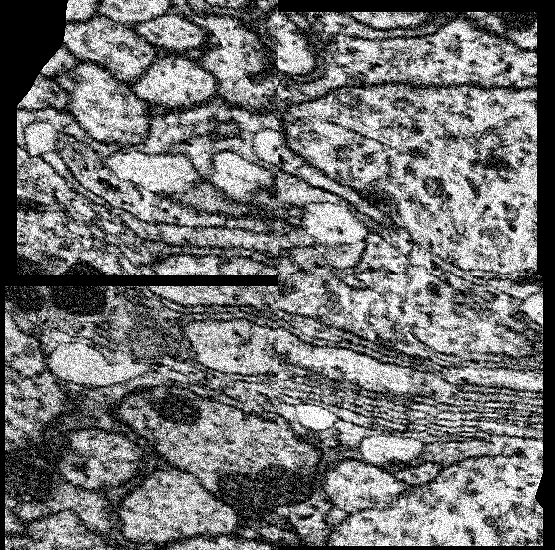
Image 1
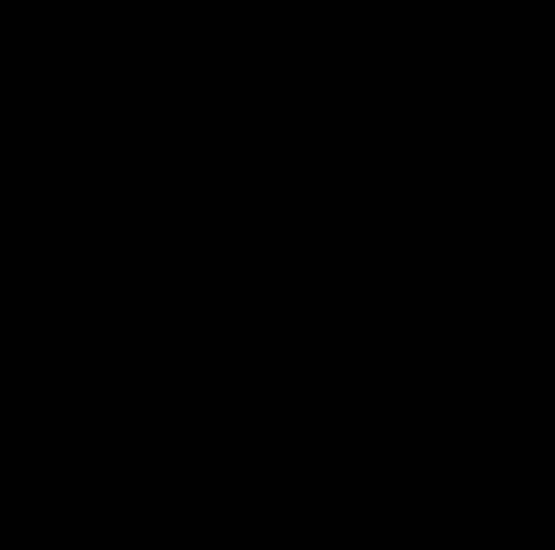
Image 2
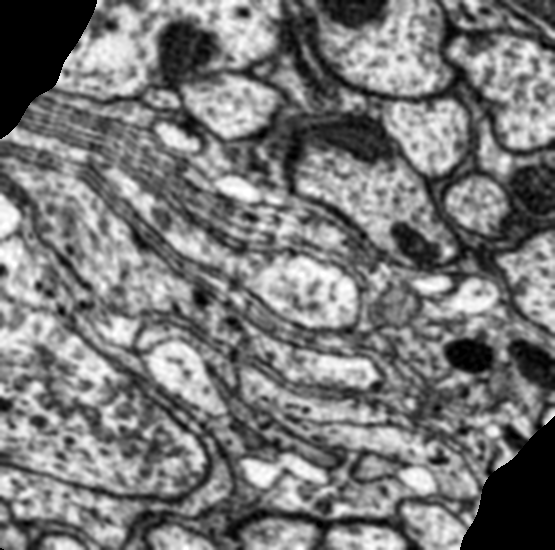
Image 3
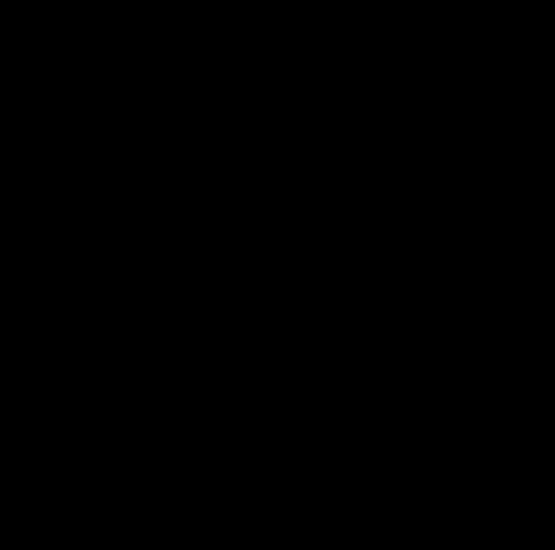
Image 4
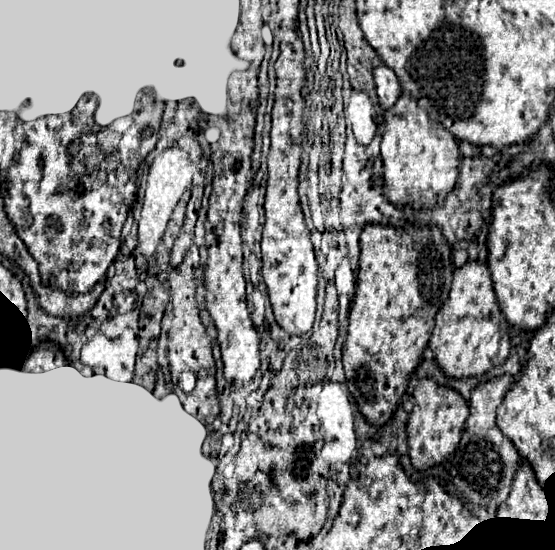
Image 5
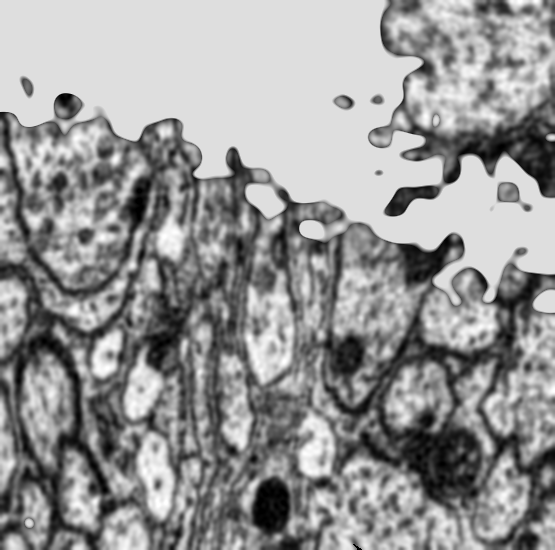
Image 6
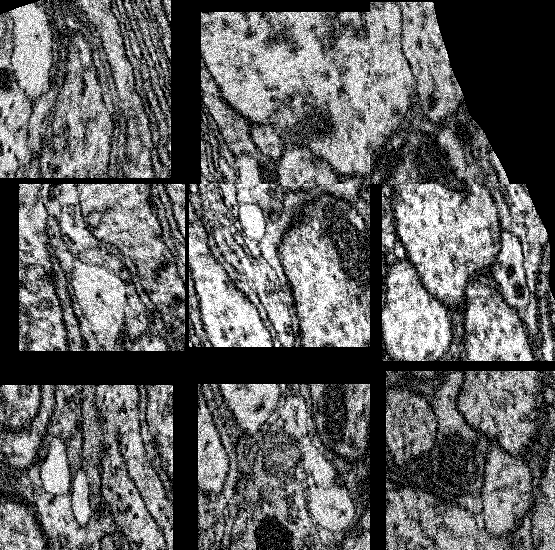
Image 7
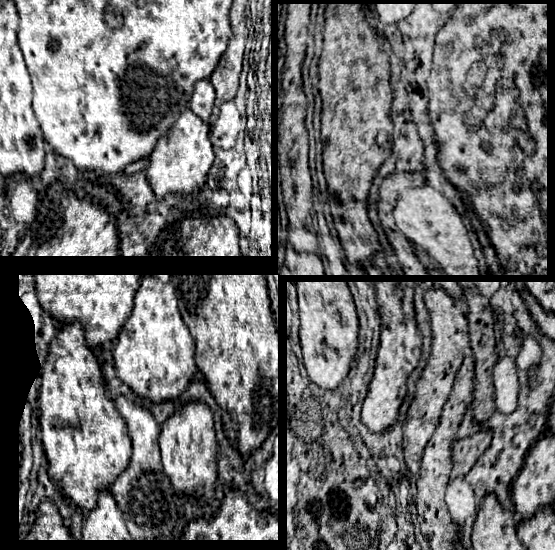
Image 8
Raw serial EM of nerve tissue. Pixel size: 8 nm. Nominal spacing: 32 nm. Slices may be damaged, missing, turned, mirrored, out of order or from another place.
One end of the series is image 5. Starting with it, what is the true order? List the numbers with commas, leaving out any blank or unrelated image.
5, 8, 3, 7, 1, 6

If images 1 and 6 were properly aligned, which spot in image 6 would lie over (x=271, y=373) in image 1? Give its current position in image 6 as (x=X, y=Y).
(x=289, y=281)

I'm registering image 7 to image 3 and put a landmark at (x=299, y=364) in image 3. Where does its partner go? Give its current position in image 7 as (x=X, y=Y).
(x=167, y=412)

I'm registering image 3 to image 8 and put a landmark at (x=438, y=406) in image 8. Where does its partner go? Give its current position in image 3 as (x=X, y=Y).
(x=338, y=420)

